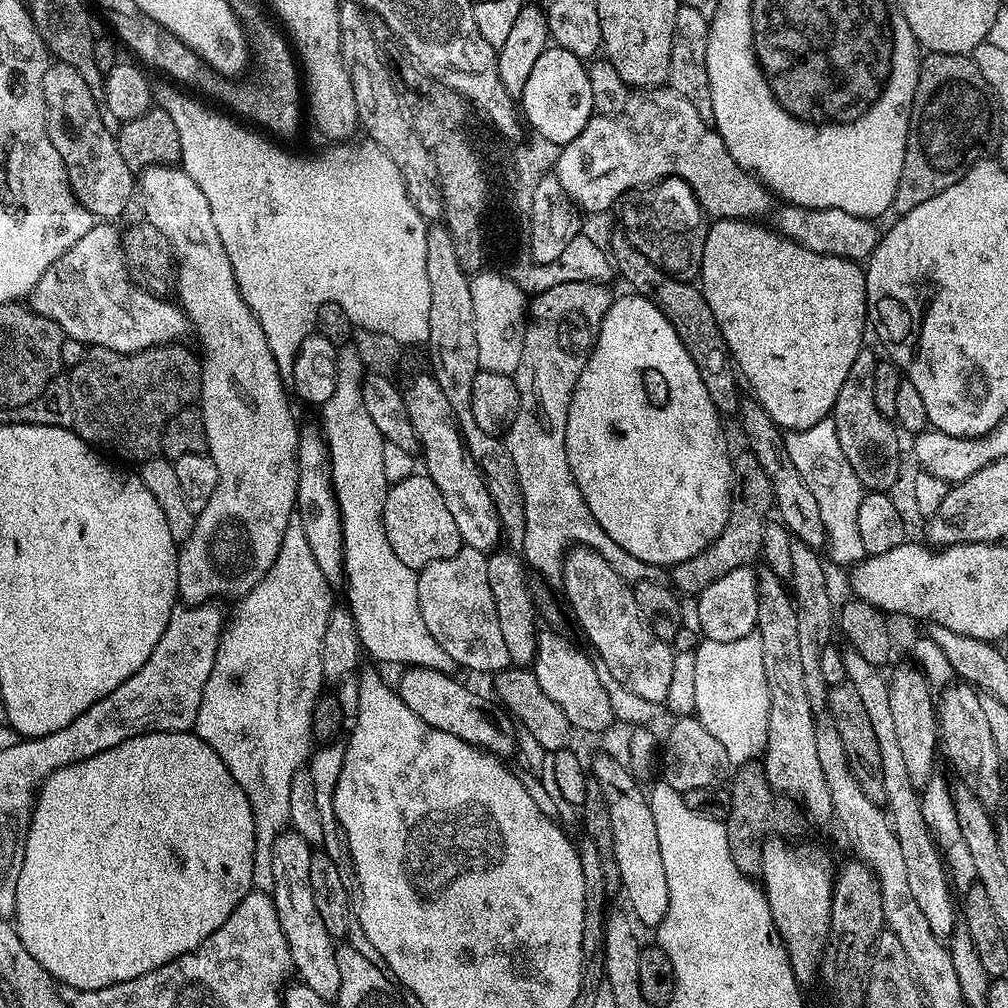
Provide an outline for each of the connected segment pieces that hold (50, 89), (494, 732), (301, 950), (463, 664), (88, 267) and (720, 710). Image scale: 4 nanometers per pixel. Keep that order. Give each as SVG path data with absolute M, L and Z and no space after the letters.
M59 62L49 63L46 74L42 78L42 94L46 102L46 122L50 142L54 142L54 150L62 157L66 166L68 184L76 196L76 201L86 209L93 218L116 218L134 196L134 174L126 162L122 162L122 154L116 149L116 137L113 129L108 129L105 117L98 114L98 106L94 106L94 98L90 94L93 85L86 82L85 73L74 70L74 66L66 66Z
M415 666L405 667L401 672L404 673L400 676L398 691L402 702L406 702L406 706L410 706L410 710L422 718L422 722L434 726L434 730L446 730L446 734L454 734L454 738L462 738L462 742L470 742L493 756L508 758L508 755L516 752L518 730L503 707L471 692L466 685L455 680L455 675Z
M291 830L280 833L272 851L274 886L270 895L278 914L278 926L282 926L282 934L286 936L290 948L295 975L300 975L297 976L299 983L310 986L314 994L332 1002L338 994L338 964L334 937L322 923L314 903L314 890L310 890L310 858L313 851L313 845L308 844L302 834Z
M461 546L454 558L442 558L438 562L430 562L419 569L418 606L422 610L422 622L426 622L426 630L450 654L450 658L461 669L469 668L472 672L489 672L495 674L512 664L510 654L506 654L506 645L502 642L502 634L498 630L498 614L494 610L494 598L490 598L490 581L486 575L488 556L483 552L467 546Z
M96 222L90 230L86 230L85 236L78 238L78 242L74 242L74 246L70 246L70 250L66 250L66 254L62 254L62 258L58 258L58 262L54 262L42 274L42 278L34 286L34 290L30 293L30 307L38 314L42 314L46 318L50 318L57 326L63 330L65 337L70 340L77 340L89 346L98 348L109 348L115 352L141 352L147 348L153 348L159 344L170 344L173 342L183 341L184 335L189 335L190 325L188 317L184 315L184 309L171 304L171 299L161 298L152 295L144 288L139 288L132 280L132 275L128 273L128 267L124 265L124 245L122 243L122 232L118 227L115 228L112 222Z
M759 634L730 642L704 638L697 643L692 658L690 695L694 698L696 719L706 726L706 730L710 730L710 734L714 734L714 738L718 738L718 742L722 742L722 750L726 750L729 765L743 766L755 761L763 753L766 725L770 718L770 694L766 690L766 670L762 666L762 638Z

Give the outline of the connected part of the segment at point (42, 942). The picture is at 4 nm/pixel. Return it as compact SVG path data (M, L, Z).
M195 731L147 732L141 736L131 736L130 738L126 738L126 742L122 742L110 750L102 750L82 762L67 764L58 770L54 770L45 778L43 784L40 785L36 792L36 803L32 810L32 821L28 824L28 837L24 840L24 861L22 862L22 870L18 878L18 886L16 887L16 910L14 913L16 933L22 938L26 950L30 950L30 954L34 954L34 958L38 958L38 962L42 967L52 975L53 981L59 982L61 985L63 985L62 983L69 984L72 990L76 992L89 992L90 990L98 990L106 986L114 986L118 982L130 982L130 978L138 978L142 974L150 974L154 970L158 970L158 966L166 966L166 962L170 962L174 958L178 958L182 954L194 950L206 938L210 938L210 934L214 934L214 930L218 930L222 926L222 922L226 922L226 918L230 918L230 914L240 905L242 898L246 898L246 894L253 891L252 859L254 858L255 849L256 827L254 826L252 807L248 801L248 795L242 790L242 786L238 786L238 782L234 782L234 778L230 774L226 762L222 762L222 758L218 758L218 754L214 754L211 746L206 742L202 742L202 738L196 735Z

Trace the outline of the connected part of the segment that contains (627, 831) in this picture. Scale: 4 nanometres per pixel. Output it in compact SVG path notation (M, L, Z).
M594 757L592 764L590 760L590 776L598 782L608 812L606 828L612 831L612 860L616 863L614 871L619 877L619 887L628 899L627 911L637 921L640 919L649 930L655 929L664 921L668 909L668 887L647 795L643 791L640 793L641 785L629 772L623 759Z

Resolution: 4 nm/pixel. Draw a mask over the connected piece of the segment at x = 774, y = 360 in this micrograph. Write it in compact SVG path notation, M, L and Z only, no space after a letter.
M716 220L716 221L715 221L715 222L712 222L712 223L709 223L709 224L708 224L708 233L707 233L707 234L706 234L706 246L705 246L705 247L704 247L704 249L703 249L703 250L702 250L702 266L701 266L701 267L700 267L700 275L699 275L699 277L698 277L698 287L699 287L699 289L700 289L700 291L701 291L701 292L703 292L703 293L704 293L704 297L705 297L705 298L706 298L706 302L710 302L710 310L714 310L714 322L718 322L718 326L719 326L719 327L720 327L720 329L721 329L721 330L722 330L722 338L726 338L726 346L727 346L727 347L728 347L728 354L729 354L729 356L731 356L731 358L732 358L732 363L733 363L733 365L735 365L735 367L736 367L736 368L737 368L737 369L738 369L738 372L739 372L739 375L740 375L740 376L741 376L741 377L742 377L742 380L743 380L743 383L744 383L744 380L745 380L745 382L746 382L746 383L748 383L748 384L749 384L749 386L750 386L750 387L752 387L752 392L751 392L751 395L752 395L752 396L753 396L753 397L754 397L754 398L755 398L755 400L756 400L756 401L758 401L758 403L759 403L759 404L761 404L761 405L762 405L762 407L764 407L764 409L765 409L765 410L766 410L766 414L770 414L770 418L771 418L771 419L772 419L772 421L773 421L773 422L774 422L774 423L775 423L775 424L777 424L777 425L778 425L778 426L779 426L779 427L780 427L780 429L781 429L781 430L787 430L787 431L789 431L789 432L797 432L797 431L798 431L798 430L806 430L806 429L807 429L807 428L809 428L809 427L810 427L810 426L814 426L814 422L822 422L822 421L823 421L823 420L827 420L827 419L829 419L829 417L831 417L831 414L832 414L832 407L833 407L833 406L834 406L834 402L835 402L835 401L836 401L836 399L837 399L837 398L838 398L838 390L842 390L842 382L846 382L846 374L847 374L847 373L848 373L848 371L849 371L849 370L850 370L850 366L854 366L854 358L858 358L858 354L859 354L859 353L860 353L860 349L861 349L861 348L863 348L863 347L865 347L865 344L866 344L866 340L864 340L864 328L865 328L865 332L866 332L866 325L867 325L867 324L868 324L868 299L867 299L867 298L866 298L866 278L865 278L865 277L864 277L864 268L863 268L863 267L861 267L861 265L860 265L860 264L859 264L859 263L857 263L857 261L854 261L854 260L843 260L843 259L842 259L842 258L838 258L838 257L837 257L837 256L827 256L827 255L826 255L826 254L814 254L814 250L806 250L806 246L798 246L798 242L794 242L794 241L793 241L793 240L791 240L791 239L790 239L790 238L786 238L786 237L785 237L785 236L784 236L784 235L783 235L783 234L781 234L781 233L780 233L780 232L778 232L778 231L775 231L775 230L773 230L773 229L772 229L772 228L771 228L771 227L768 227L768 226L765 226L765 228L763 228L763 226L762 226L762 225L760 225L760 224L763 224L763 223L760 223L760 222L753 222L753 221L752 221L752 220Z

